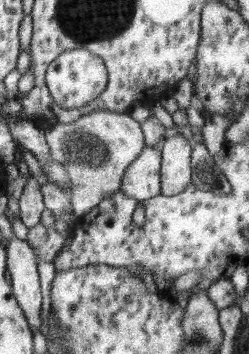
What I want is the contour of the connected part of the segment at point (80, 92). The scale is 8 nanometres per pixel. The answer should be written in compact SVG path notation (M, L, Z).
M86 49L69 50L56 58L46 70L45 82L49 86L53 99L63 108L82 107L100 97L106 89L108 72L104 60Z

